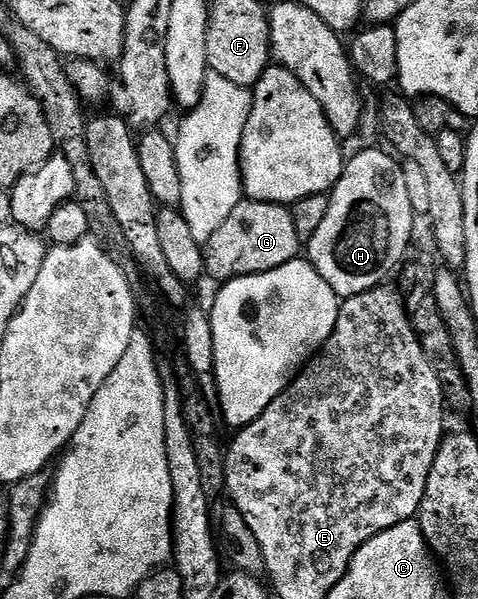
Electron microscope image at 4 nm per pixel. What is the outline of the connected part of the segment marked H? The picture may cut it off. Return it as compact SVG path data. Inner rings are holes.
M362 151L345 160L338 184L329 192L330 204L324 222L308 240L308 262L318 270L320 277L324 277L324 281L328 281L328 285L332 285L339 300L345 301L353 295L370 291L373 287L383 286L389 280L386 278L403 266L407 258L406 250L411 250L416 212L412 197L408 197L408 184L404 181L402 172L403 164L391 155L386 151Z

